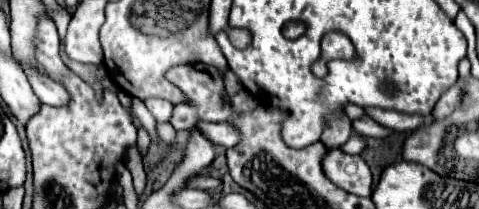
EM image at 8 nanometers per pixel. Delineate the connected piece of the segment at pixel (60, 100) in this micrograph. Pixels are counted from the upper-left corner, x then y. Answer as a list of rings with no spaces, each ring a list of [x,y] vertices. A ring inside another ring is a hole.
[[[26,69],[26,75],[28,75],[28,81],[34,89],[34,93],[40,97],[42,103],[46,105],[52,105],[52,107],[62,107],[62,105],[68,105],[70,101],[70,93],[56,81],[48,79],[48,77],[42,77],[40,73],[36,73],[34,69]]]

